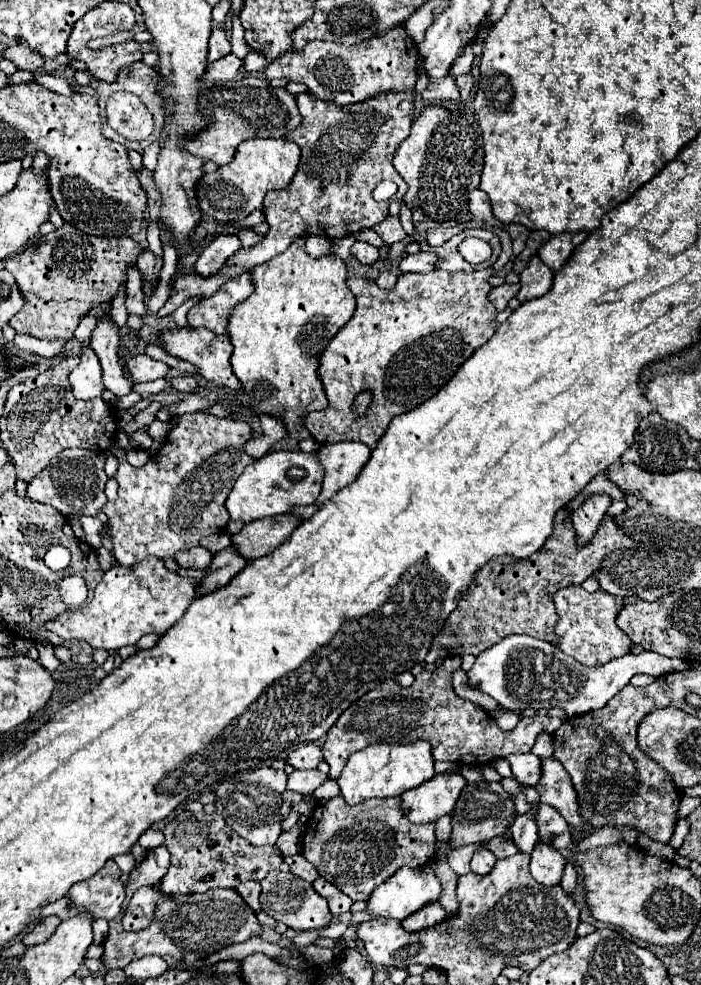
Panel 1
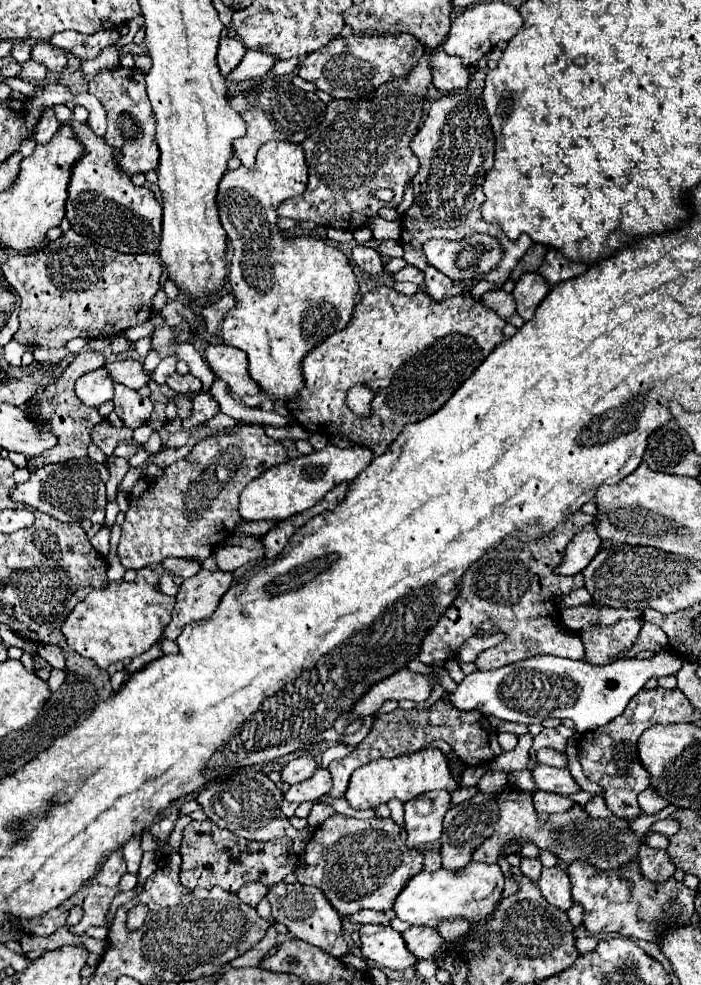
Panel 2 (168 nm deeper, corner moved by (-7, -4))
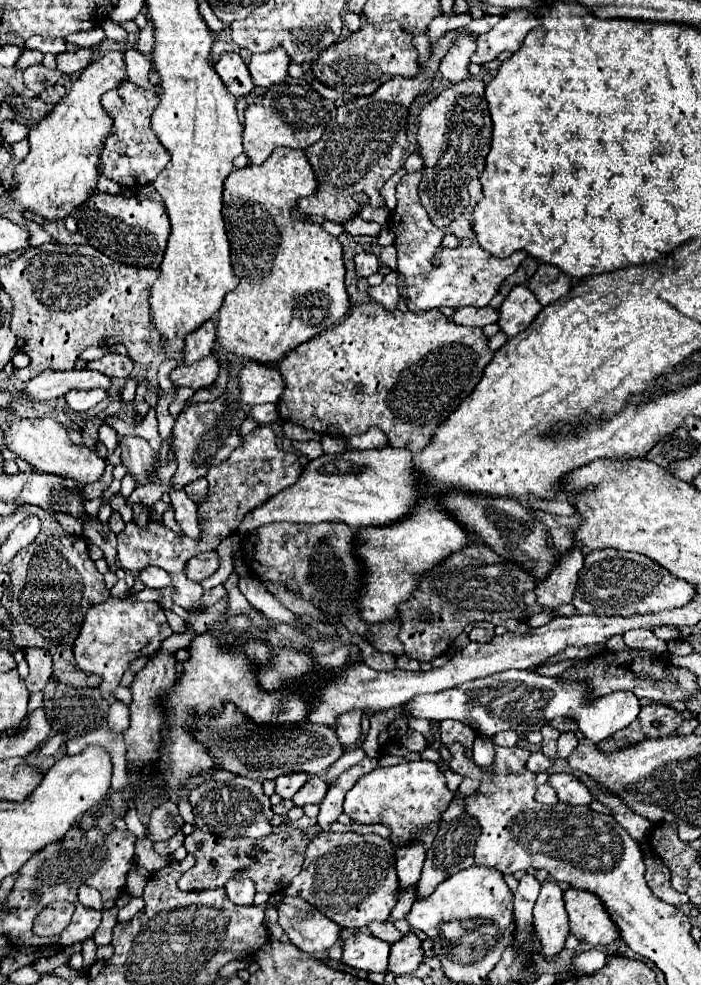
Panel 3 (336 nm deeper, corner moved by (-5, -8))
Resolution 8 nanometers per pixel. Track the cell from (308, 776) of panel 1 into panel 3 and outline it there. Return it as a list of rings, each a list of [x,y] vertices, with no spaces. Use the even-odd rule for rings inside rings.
[[[310,776],[308,782],[294,794],[292,802],[294,802],[296,806],[320,804],[320,802],[324,800],[324,796],[326,796],[326,790],[328,790],[328,788],[326,788],[326,784],[324,784],[322,778],[318,778],[318,776]]]

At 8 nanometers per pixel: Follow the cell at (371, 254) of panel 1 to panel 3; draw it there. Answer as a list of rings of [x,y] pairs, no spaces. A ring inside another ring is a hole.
[[[360,252],[354,256],[354,264],[356,264],[356,274],[362,278],[368,278],[370,274],[378,272],[378,258],[370,252]]]

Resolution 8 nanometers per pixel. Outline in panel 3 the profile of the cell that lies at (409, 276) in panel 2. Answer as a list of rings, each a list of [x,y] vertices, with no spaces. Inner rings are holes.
[[[398,272],[386,274],[384,280],[382,280],[382,284],[372,286],[372,288],[368,288],[366,292],[368,292],[368,296],[370,296],[376,304],[380,304],[382,308],[394,310],[394,308],[396,308],[396,302],[400,300],[400,296],[398,296]]]

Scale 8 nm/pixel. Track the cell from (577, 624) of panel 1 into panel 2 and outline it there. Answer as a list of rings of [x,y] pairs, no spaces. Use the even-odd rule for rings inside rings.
[[[620,620],[610,626],[588,624],[578,634],[584,642],[584,660],[590,664],[604,666],[620,658],[620,654],[630,652],[632,644],[640,634],[640,620]]]

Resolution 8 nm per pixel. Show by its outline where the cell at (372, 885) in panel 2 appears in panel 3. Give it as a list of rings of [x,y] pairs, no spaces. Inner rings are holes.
[[[320,832],[306,850],[302,872],[284,890],[320,910],[342,928],[362,928],[370,922],[384,922],[398,902],[394,872],[394,846],[378,834]]]

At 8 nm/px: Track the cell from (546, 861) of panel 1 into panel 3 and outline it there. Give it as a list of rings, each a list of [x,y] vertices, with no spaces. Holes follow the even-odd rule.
[[[556,882],[542,884],[538,902],[534,906],[534,928],[536,928],[536,938],[542,946],[540,952],[544,960],[552,962],[564,948],[564,942],[570,934],[562,890]]]

